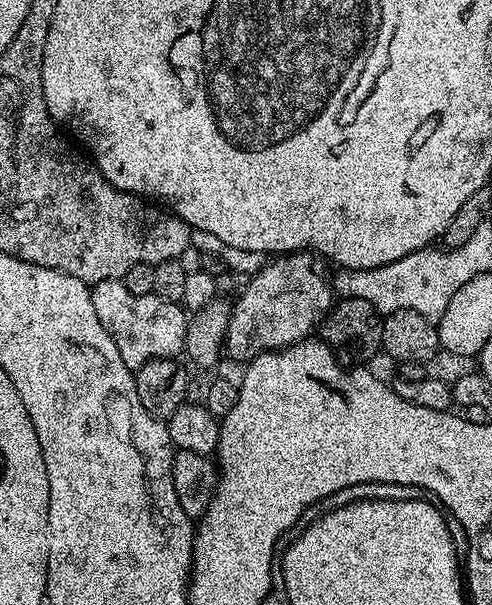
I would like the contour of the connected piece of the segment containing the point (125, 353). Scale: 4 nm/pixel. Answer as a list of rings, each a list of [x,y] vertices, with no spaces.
[[[105,280],[94,285],[90,292],[91,308],[100,326],[111,335],[119,355],[118,363],[124,369],[136,370],[148,360],[171,358],[175,352],[182,351],[189,316],[178,303],[164,302],[154,294],[134,296],[127,290],[126,283],[119,280]]]

